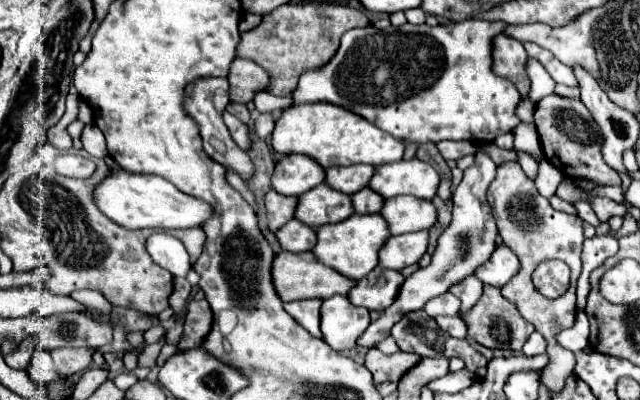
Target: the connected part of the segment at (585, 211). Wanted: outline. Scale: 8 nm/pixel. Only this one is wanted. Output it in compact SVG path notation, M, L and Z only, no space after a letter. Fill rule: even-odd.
M579 202L579 206L575 206L577 208L577 212L579 212L579 216L585 220L585 222L589 222L591 226L599 226L599 220L597 220L597 216L595 216L595 212L591 210L591 206L587 206L587 202Z

